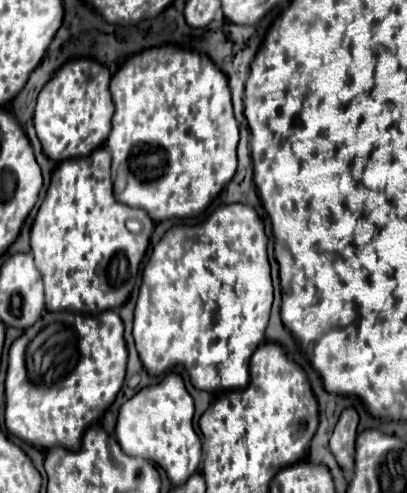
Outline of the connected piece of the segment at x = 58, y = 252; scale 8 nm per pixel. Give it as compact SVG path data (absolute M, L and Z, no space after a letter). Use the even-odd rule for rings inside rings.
M100 147L88 157L62 161L52 173L30 239L36 267L44 279L46 309L96 315L124 305L136 285L152 229L154 221L148 213L114 199L110 153L106 149ZM128 219L138 219L142 231L136 235L130 233L124 225Z

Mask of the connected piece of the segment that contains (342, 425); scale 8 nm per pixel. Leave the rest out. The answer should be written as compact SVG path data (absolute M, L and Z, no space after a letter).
M352 407L344 409L344 413L340 415L340 421L330 437L330 451L346 477L350 477L352 469L354 469L356 427L358 427L358 413Z

